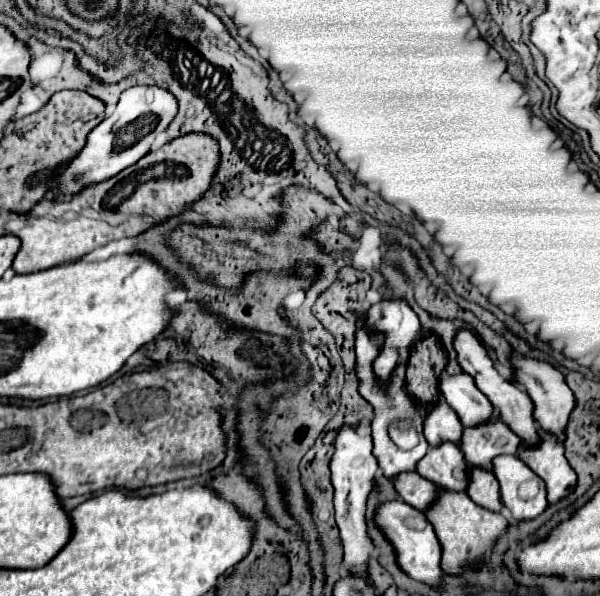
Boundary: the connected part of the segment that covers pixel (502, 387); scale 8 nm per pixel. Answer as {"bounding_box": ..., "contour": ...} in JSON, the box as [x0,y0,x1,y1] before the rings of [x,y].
{"bounding_box":[453,328,539,444],"contour":[[[459,328],[455,332],[455,338],[453,338],[453,348],[457,352],[457,362],[459,362],[459,368],[467,374],[471,374],[471,378],[475,380],[475,386],[479,386],[479,390],[489,398],[489,402],[495,406],[495,410],[501,414],[503,422],[523,440],[523,442],[529,442],[529,444],[537,444],[539,442],[539,430],[535,426],[535,420],[533,420],[533,402],[529,400],[529,396],[519,390],[515,384],[503,380],[499,376],[499,372],[493,368],[493,362],[491,358],[487,356],[487,350],[485,346],[479,342],[479,338],[469,330],[469,328]]]}

